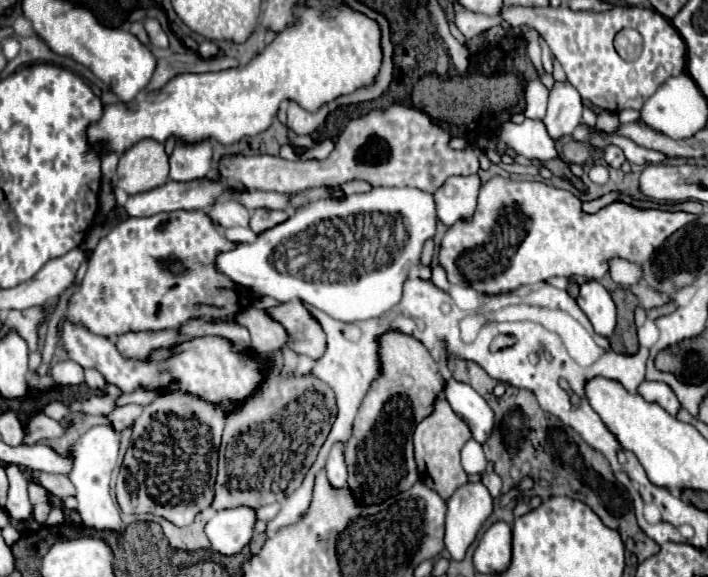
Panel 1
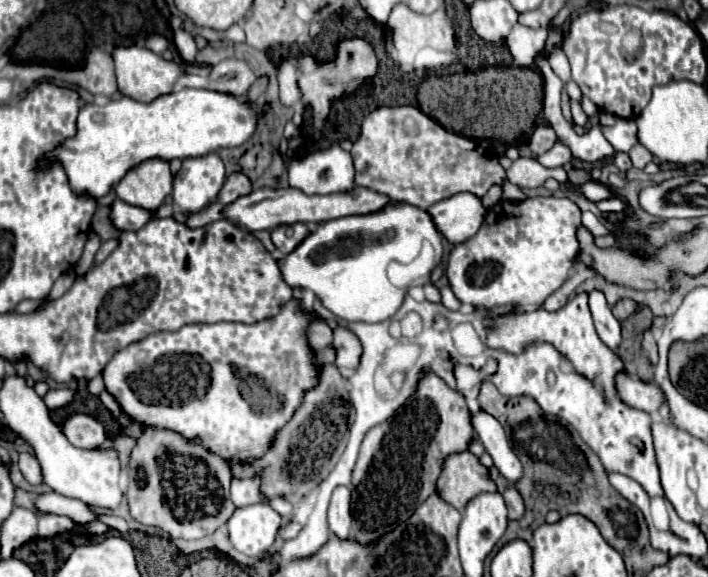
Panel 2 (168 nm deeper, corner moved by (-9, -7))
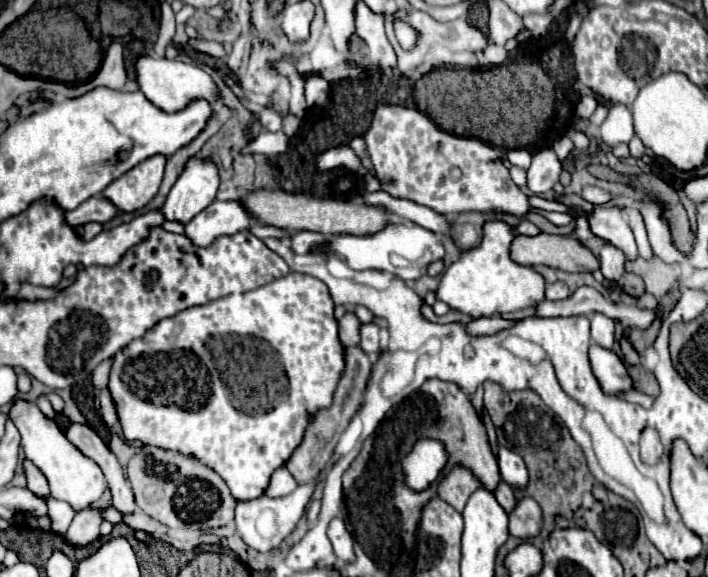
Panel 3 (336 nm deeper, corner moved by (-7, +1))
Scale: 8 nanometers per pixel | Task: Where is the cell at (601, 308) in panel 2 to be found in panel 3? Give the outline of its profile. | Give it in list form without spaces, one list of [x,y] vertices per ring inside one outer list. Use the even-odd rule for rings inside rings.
[[[592,313],[590,321],[592,321],[592,343],[596,343],[604,349],[612,349],[612,345],[614,345],[614,321],[610,317],[604,317],[602,313]]]

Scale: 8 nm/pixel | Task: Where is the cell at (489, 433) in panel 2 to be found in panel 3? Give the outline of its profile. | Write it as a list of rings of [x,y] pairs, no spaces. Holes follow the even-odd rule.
[[[500,447],[498,465],[500,465],[502,479],[508,485],[512,485],[516,489],[526,489],[526,485],[528,485],[528,469],[526,469],[526,465],[524,465],[520,455],[508,451],[506,447]]]

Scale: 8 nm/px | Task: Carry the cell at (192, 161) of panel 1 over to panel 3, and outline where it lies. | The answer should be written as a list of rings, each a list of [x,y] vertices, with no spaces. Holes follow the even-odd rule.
[[[190,159],[168,193],[162,207],[164,219],[186,225],[214,201],[218,183],[218,169],[214,163],[206,159]]]

